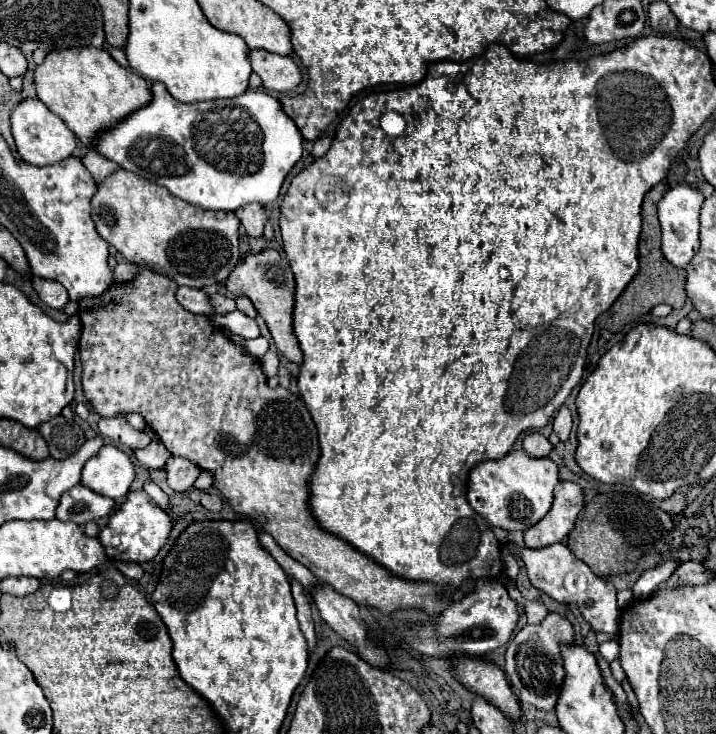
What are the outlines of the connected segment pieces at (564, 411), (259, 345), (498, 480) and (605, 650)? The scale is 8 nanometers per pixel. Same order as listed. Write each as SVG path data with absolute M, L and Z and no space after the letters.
M560 407L558 415L554 417L552 429L560 437L560 441L568 441L568 435L570 435L570 429L572 429L572 417L570 417L568 407Z
M224 329L224 333L228 333L228 339L232 341L232 343L236 343L240 349L246 349L250 355L254 355L256 359L260 359L266 351L268 351L268 341L264 339L264 337L256 337L256 339L244 339L244 337L240 337L240 335L236 335L236 333L232 333L232 331L228 331L228 329Z
M522 449L510 451L502 459L484 461L470 469L468 503L494 527L508 531L526 531L538 523L550 509L554 487L558 483L558 465L548 459L528 457Z
M614 639L602 643L602 645L600 645L600 655L612 663L614 659L618 659L618 643L616 643Z

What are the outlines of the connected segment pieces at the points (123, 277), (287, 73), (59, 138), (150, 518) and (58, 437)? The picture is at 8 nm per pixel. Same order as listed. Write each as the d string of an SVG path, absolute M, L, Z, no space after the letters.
M118 263L114 269L114 281L130 281L138 273L138 265Z
M250 51L252 71L260 75L262 87L268 91L288 93L302 83L302 73L292 57L274 55L268 51Z
M36 97L24 99L12 111L12 135L16 141L18 155L26 163L36 165L36 167L46 167L46 165L54 165L58 161L64 161L76 149L76 137L68 129L68 125L58 115L48 111L48 107L42 105L42 101L38 101Z
M130 491L126 495L126 501L118 505L118 509L114 509L108 525L100 531L98 539L104 545L108 559L144 563L156 557L160 547L166 543L170 529L172 529L172 519L152 501L152 497L148 497L148 493Z
M62 415L42 423L38 427L38 431L48 441L50 457L54 457L54 459L70 457L86 441L86 435L84 435L82 427L76 421L66 421Z

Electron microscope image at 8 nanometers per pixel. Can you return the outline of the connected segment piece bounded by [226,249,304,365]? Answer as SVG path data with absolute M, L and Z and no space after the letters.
M266 249L262 253L252 253L244 259L244 263L240 263L232 275L228 277L226 281L226 289L234 295L246 295L258 315L266 321L270 333L272 333L272 339L276 343L276 349L292 363L300 365L304 355L302 355L302 349L298 345L298 339L294 335L294 325L292 325L292 317L294 317L294 275L292 275L292 269L288 265L288 259L282 257L276 249Z

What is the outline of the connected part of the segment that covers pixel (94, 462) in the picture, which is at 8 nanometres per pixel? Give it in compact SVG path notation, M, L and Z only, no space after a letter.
M104 445L94 457L84 463L80 485L90 491L120 501L134 479L134 465L128 453L114 445Z

